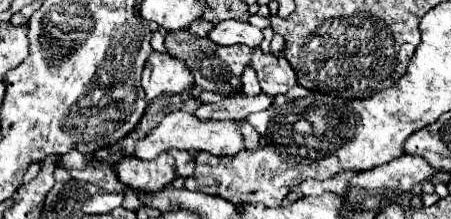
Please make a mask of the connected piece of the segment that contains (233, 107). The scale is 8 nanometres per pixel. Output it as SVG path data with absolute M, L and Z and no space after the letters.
M234 94L222 102L216 104L200 104L194 110L194 116L200 120L244 120L252 112L266 110L272 104L272 98L266 94L258 96L246 96L246 94Z

